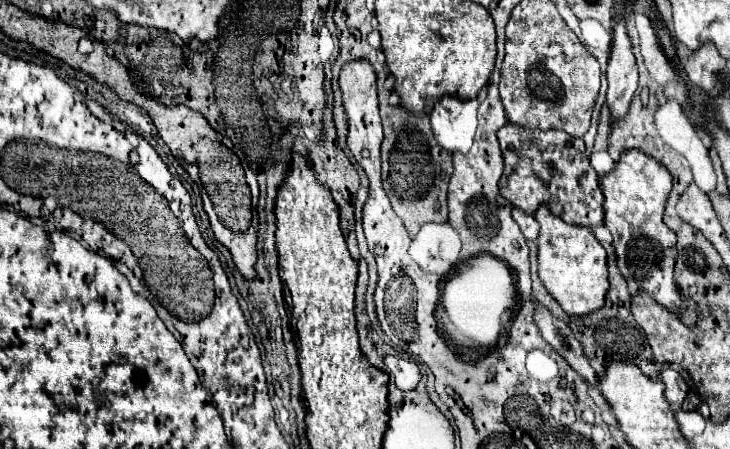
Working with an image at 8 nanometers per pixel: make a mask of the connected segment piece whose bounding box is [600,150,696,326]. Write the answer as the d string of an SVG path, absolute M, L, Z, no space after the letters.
M624 150L614 170L600 178L604 194L604 224L608 226L618 256L618 268L632 290L644 290L654 300L672 308L688 326L696 326L696 306L676 292L672 268L676 262L676 234L662 222L664 204L672 190L672 174L664 164L640 150Z

